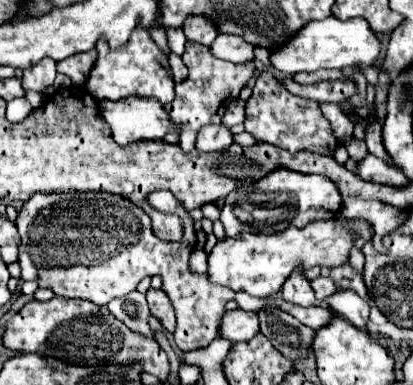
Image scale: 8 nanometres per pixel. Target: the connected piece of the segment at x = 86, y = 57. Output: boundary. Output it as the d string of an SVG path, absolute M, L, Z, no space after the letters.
M95 50L75 54L75 56L67 58L67 60L57 62L57 72L69 76L73 84L83 84L87 80L87 76L89 76L91 66L95 64L95 58L97 58Z

